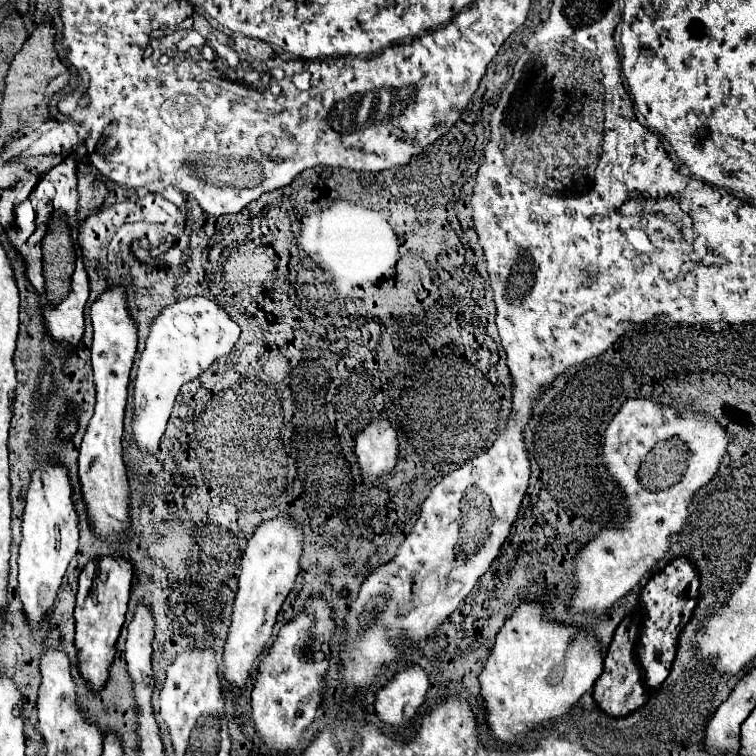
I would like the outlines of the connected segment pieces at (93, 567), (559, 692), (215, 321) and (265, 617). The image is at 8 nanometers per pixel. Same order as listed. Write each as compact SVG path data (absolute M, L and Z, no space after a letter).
M97 558L89 562L79 576L79 592L75 604L75 648L79 658L79 674L85 678L91 692L105 688L109 668L115 658L115 642L125 620L133 568L123 558Z
M521 602L497 634L495 648L479 674L485 720L491 736L507 746L523 746L535 726L545 726L567 714L593 688L603 672L601 646L581 630L543 618L543 606Z
M205 296L185 298L167 306L151 324L151 332L141 352L133 392L133 442L147 456L157 454L179 388L205 372L213 360L229 354L241 330L227 312Z
M279 516L259 526L247 544L247 550L241 560L239 590L233 602L231 626L227 640L223 644L221 674L229 692L239 692L245 688L247 680L251 678L251 672L257 666L259 656L265 652L269 644L277 612L287 594L291 592L295 578L299 574L301 542L303 534L299 526L293 526L293 522Z

